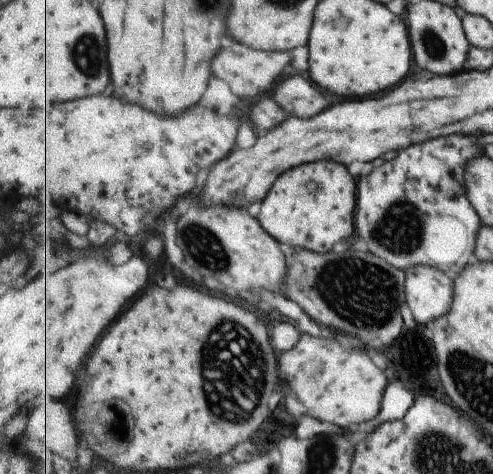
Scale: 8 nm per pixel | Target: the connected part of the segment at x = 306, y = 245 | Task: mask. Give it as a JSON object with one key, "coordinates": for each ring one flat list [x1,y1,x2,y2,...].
{"coordinates":[[317,162,303,164,285,172,270,194,261,202,261,212,257,215,263,228,275,237,283,246,289,245,298,249,309,249,315,252,329,252,337,242,349,240,356,230,355,208,358,208,357,186,351,172,337,162]]}

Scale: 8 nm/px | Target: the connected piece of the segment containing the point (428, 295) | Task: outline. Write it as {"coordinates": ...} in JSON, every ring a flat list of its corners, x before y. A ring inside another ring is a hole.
{"coordinates":[[419,265,406,272,406,299,415,318,422,325,434,322,449,312,454,302,454,278,442,269]]}

